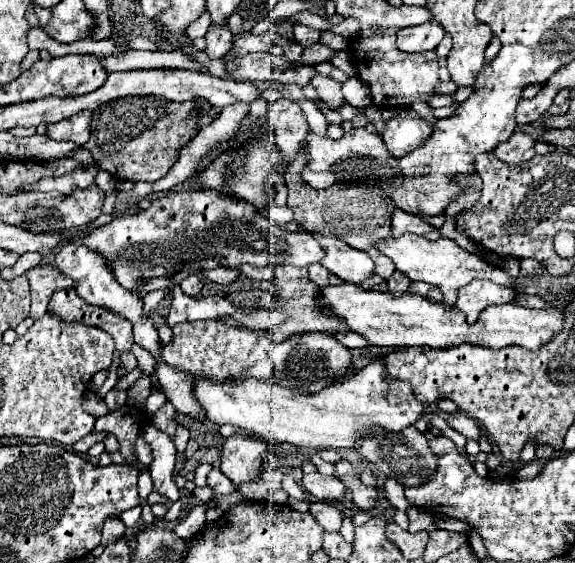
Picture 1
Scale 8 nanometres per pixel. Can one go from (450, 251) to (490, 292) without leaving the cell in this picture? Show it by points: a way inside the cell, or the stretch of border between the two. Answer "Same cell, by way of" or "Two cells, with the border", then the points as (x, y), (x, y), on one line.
Two cells, with the border (455, 308), (458, 290), (475, 279), (488, 279), (518, 291)

